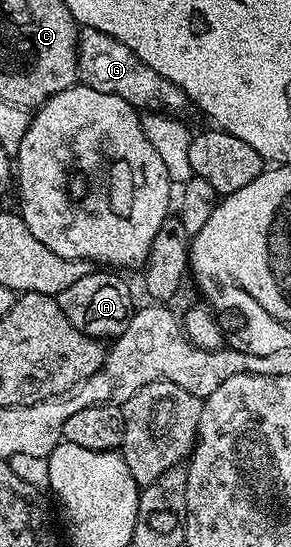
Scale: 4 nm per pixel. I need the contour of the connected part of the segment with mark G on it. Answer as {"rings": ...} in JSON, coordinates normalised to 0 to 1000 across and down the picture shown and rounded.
{"rings":[[[278,49],[261,68],[261,128],[271,152],[299,161],[351,165],[351,172],[392,172],[471,201],[560,201],[577,208],[612,208],[632,196],[649,196],[653,185],[584,143],[557,143],[543,128],[515,128],[447,84],[405,77],[378,62],[351,55]]]}

